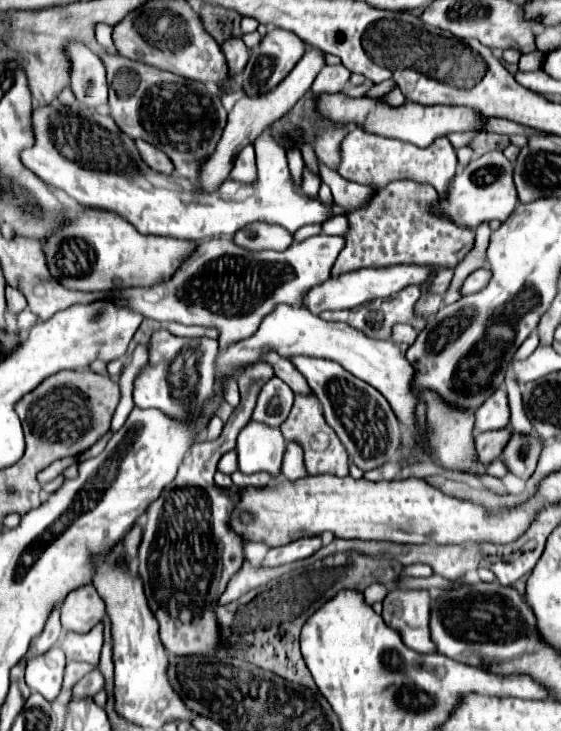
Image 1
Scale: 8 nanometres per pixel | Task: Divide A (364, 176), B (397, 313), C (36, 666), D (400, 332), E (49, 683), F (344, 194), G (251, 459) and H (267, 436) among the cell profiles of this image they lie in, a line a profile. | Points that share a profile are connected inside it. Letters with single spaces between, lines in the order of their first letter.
A
B
C E
D
F
G H

